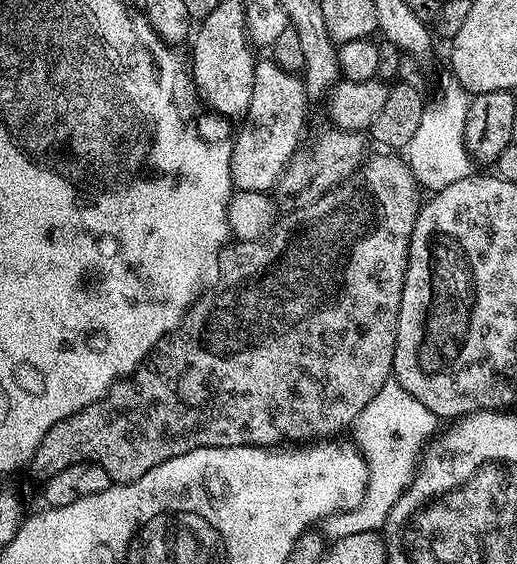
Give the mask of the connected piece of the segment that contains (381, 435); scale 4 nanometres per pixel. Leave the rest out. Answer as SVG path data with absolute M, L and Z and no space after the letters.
M394 379L387 381L385 387L381 387L381 391L373 395L373 399L369 399L353 426L353 445L363 454L366 465L367 489L358 506L342 515L326 518L327 529L332 535L338 538L355 532L382 530L393 503L397 503L415 474L419 454L436 434L435 425L437 419L431 414L429 407L425 407L425 403L420 403L418 399L413 399L413 395L409 395L409 391L405 391L405 387L401 387Z

